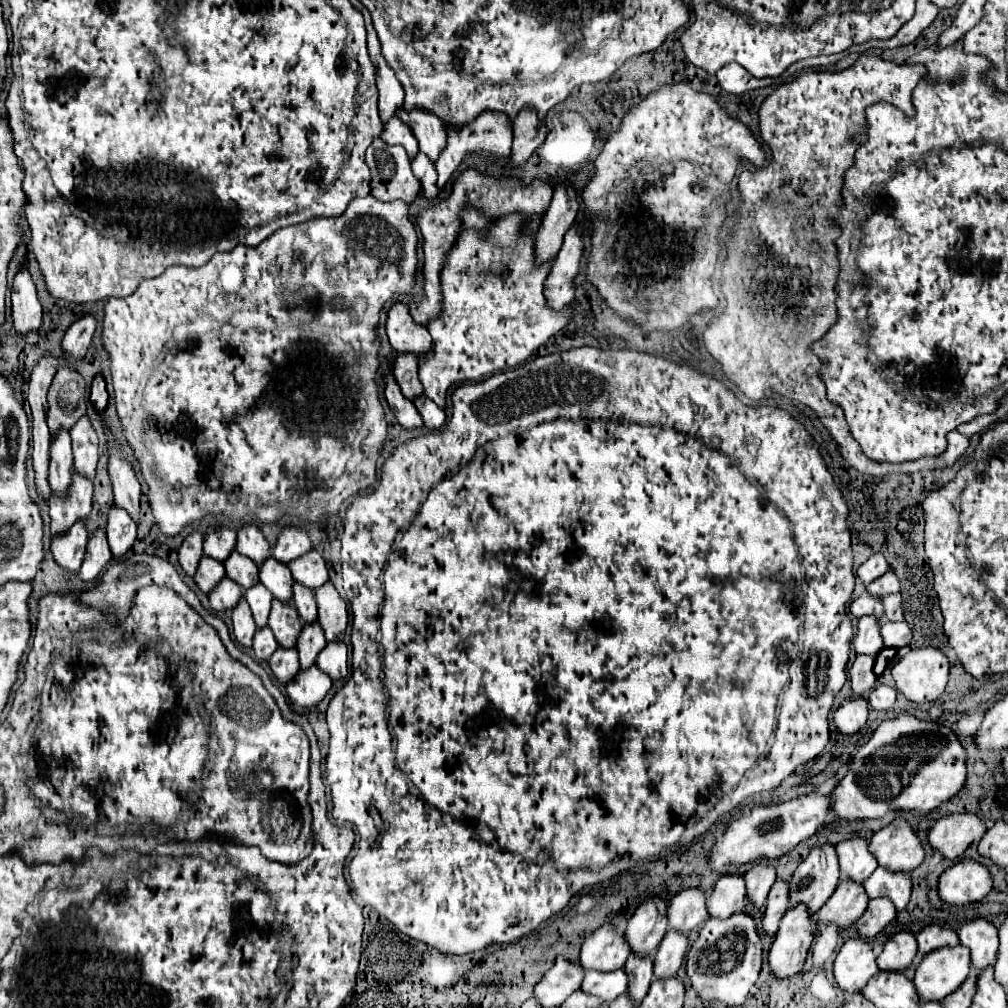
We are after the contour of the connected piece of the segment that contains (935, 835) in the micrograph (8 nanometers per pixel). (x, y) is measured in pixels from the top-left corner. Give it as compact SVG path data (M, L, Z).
M969 811L949 813L931 827L929 843L941 851L943 857L959 859L969 845L981 841L985 831L985 821L979 815Z

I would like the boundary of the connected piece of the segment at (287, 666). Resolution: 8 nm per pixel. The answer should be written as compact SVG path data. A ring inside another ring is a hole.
M277 647L277 651L269 659L269 667L271 667L271 671L277 675L277 679L281 683L291 681L293 675L297 673L297 669L299 669L297 649L281 649L281 647Z

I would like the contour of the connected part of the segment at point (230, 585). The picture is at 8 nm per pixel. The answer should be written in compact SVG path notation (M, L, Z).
M225 577L225 581L221 581L221 585L217 585L217 589L213 589L213 593L209 593L209 603L213 607L213 611L227 611L233 609L237 605L237 601L241 599L243 591L235 581L229 581L229 577Z

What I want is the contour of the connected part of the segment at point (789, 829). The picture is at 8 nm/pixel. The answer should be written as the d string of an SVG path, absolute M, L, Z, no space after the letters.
M807 793L797 799L779 803L779 805L767 805L767 807L753 807L749 817L739 817L729 823L725 835L721 841L715 843L711 849L711 869L723 869L729 863L743 865L749 861L759 861L759 859L775 859L785 855L793 845L799 845L801 841L809 839L823 827L825 817L829 809L833 807L831 795L823 793Z

